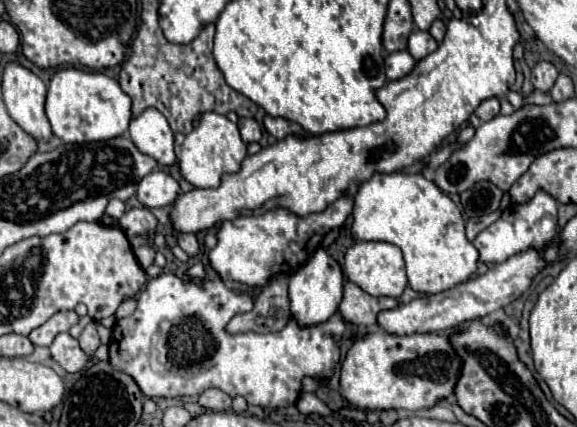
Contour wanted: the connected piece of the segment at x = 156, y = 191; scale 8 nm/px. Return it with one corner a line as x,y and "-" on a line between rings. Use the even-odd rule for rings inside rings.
153,171
141,179
137,189
137,199
145,207
153,209
153,207
171,205
179,193
181,193
181,187
169,173

